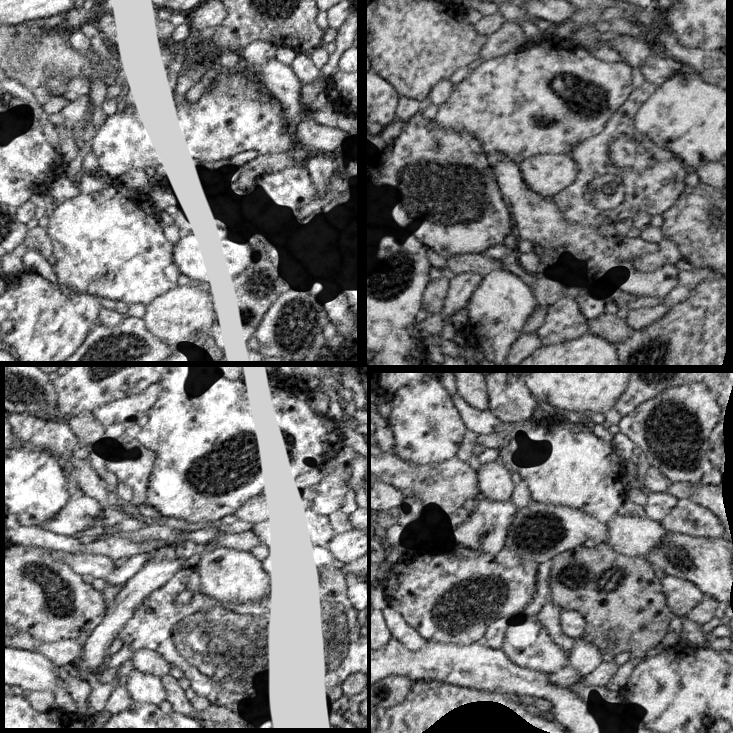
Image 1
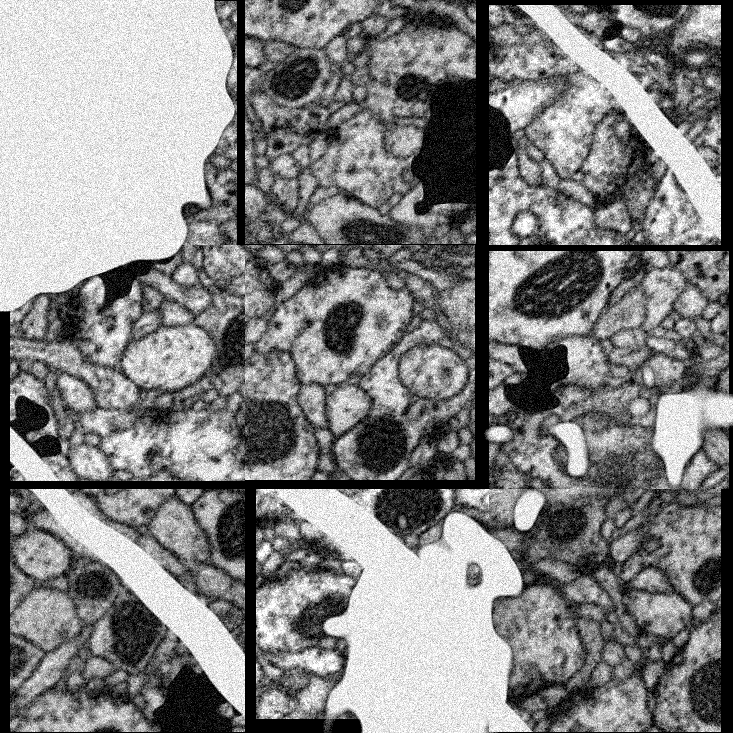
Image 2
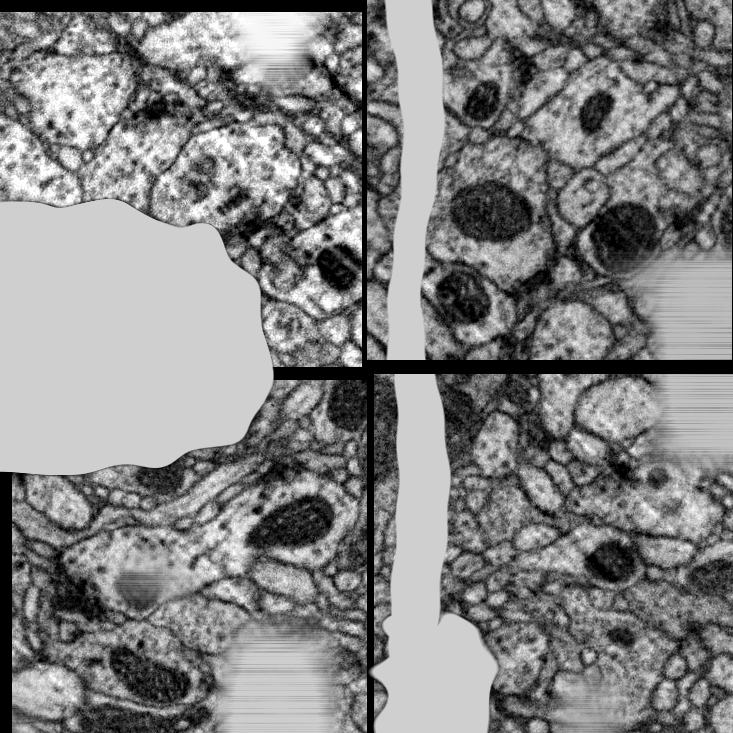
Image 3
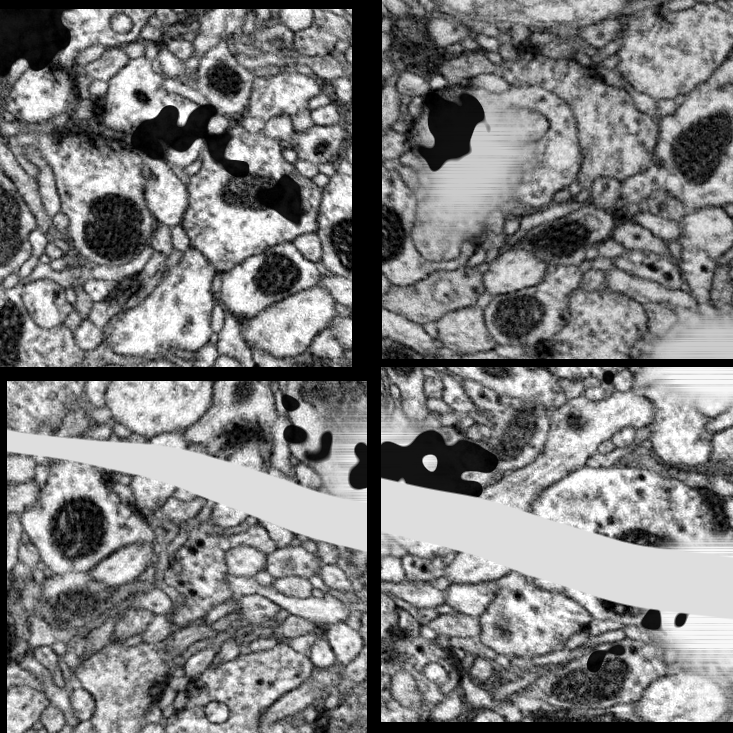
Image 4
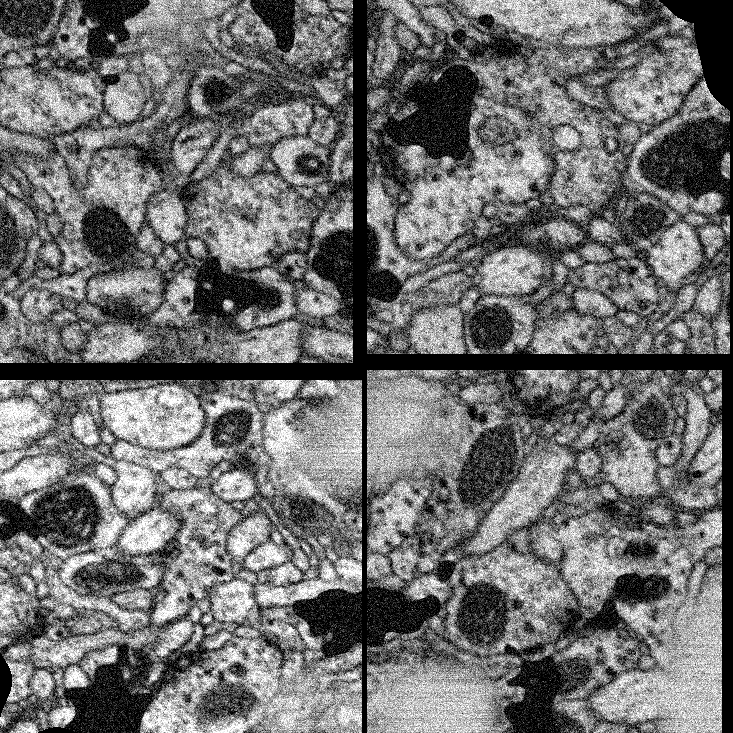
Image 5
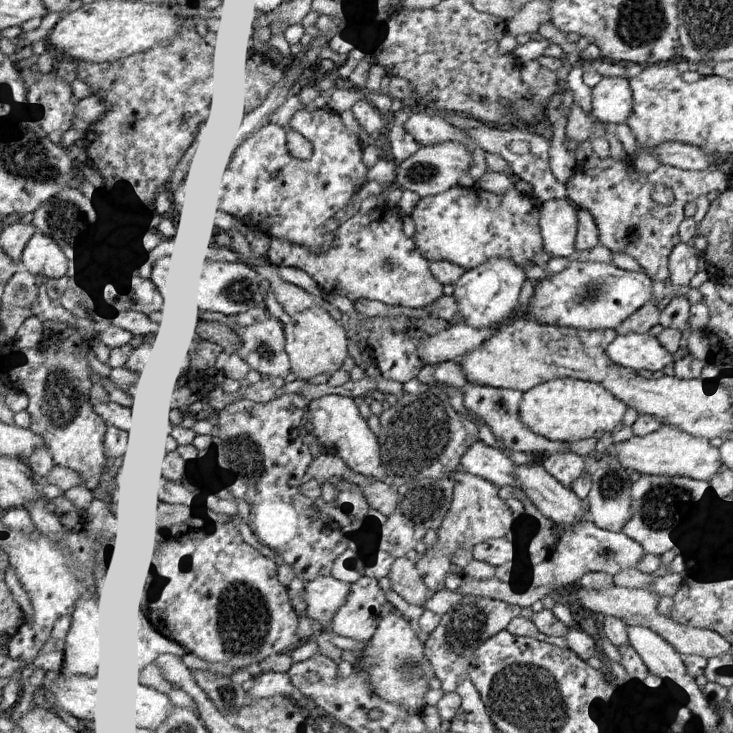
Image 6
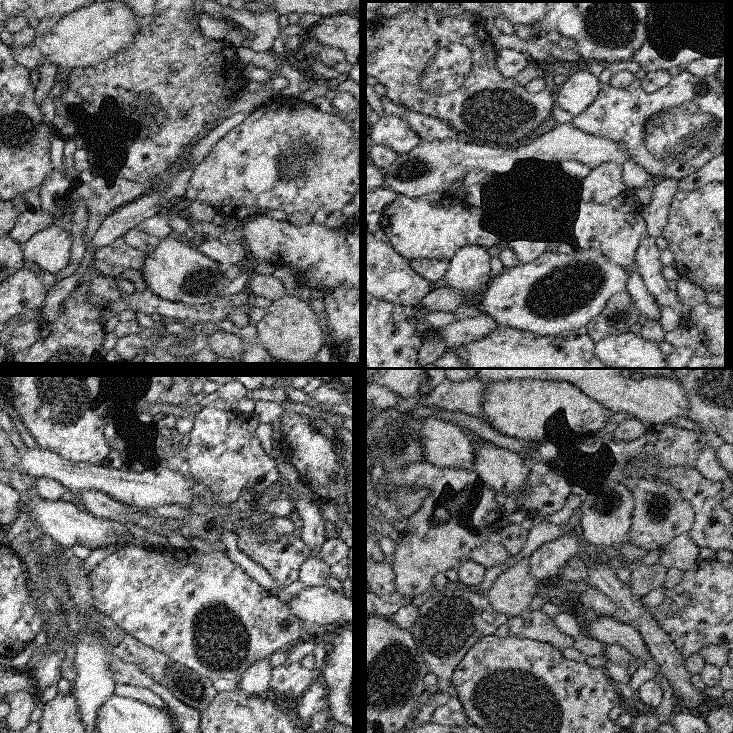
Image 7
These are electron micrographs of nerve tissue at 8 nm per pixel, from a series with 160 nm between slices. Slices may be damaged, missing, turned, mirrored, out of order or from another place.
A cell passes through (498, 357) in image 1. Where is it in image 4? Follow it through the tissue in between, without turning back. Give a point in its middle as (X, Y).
(177, 312)

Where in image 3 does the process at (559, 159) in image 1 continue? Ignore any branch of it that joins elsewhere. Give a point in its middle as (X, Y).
(581, 201)

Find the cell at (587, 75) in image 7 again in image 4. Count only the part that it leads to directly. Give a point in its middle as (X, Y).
(133, 105)

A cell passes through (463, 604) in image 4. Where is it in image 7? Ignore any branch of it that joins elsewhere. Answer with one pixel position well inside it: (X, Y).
(322, 605)

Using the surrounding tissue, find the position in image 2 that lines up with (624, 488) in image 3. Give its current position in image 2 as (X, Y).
(165, 439)

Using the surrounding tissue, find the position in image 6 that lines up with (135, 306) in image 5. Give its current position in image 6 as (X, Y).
(600, 313)

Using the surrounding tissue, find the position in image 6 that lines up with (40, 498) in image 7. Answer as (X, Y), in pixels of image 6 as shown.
(37, 485)

